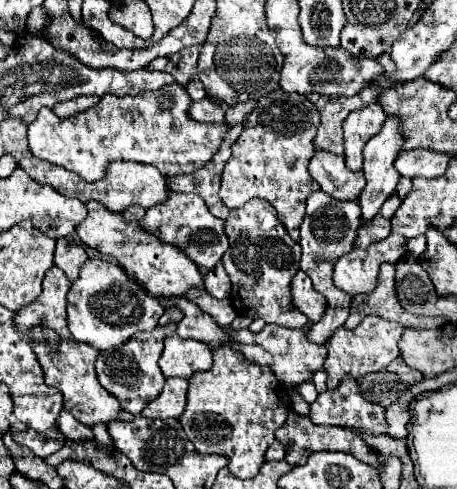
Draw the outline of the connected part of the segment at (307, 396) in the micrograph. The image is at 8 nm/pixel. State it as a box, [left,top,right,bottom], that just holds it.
[289,382,317,404]

